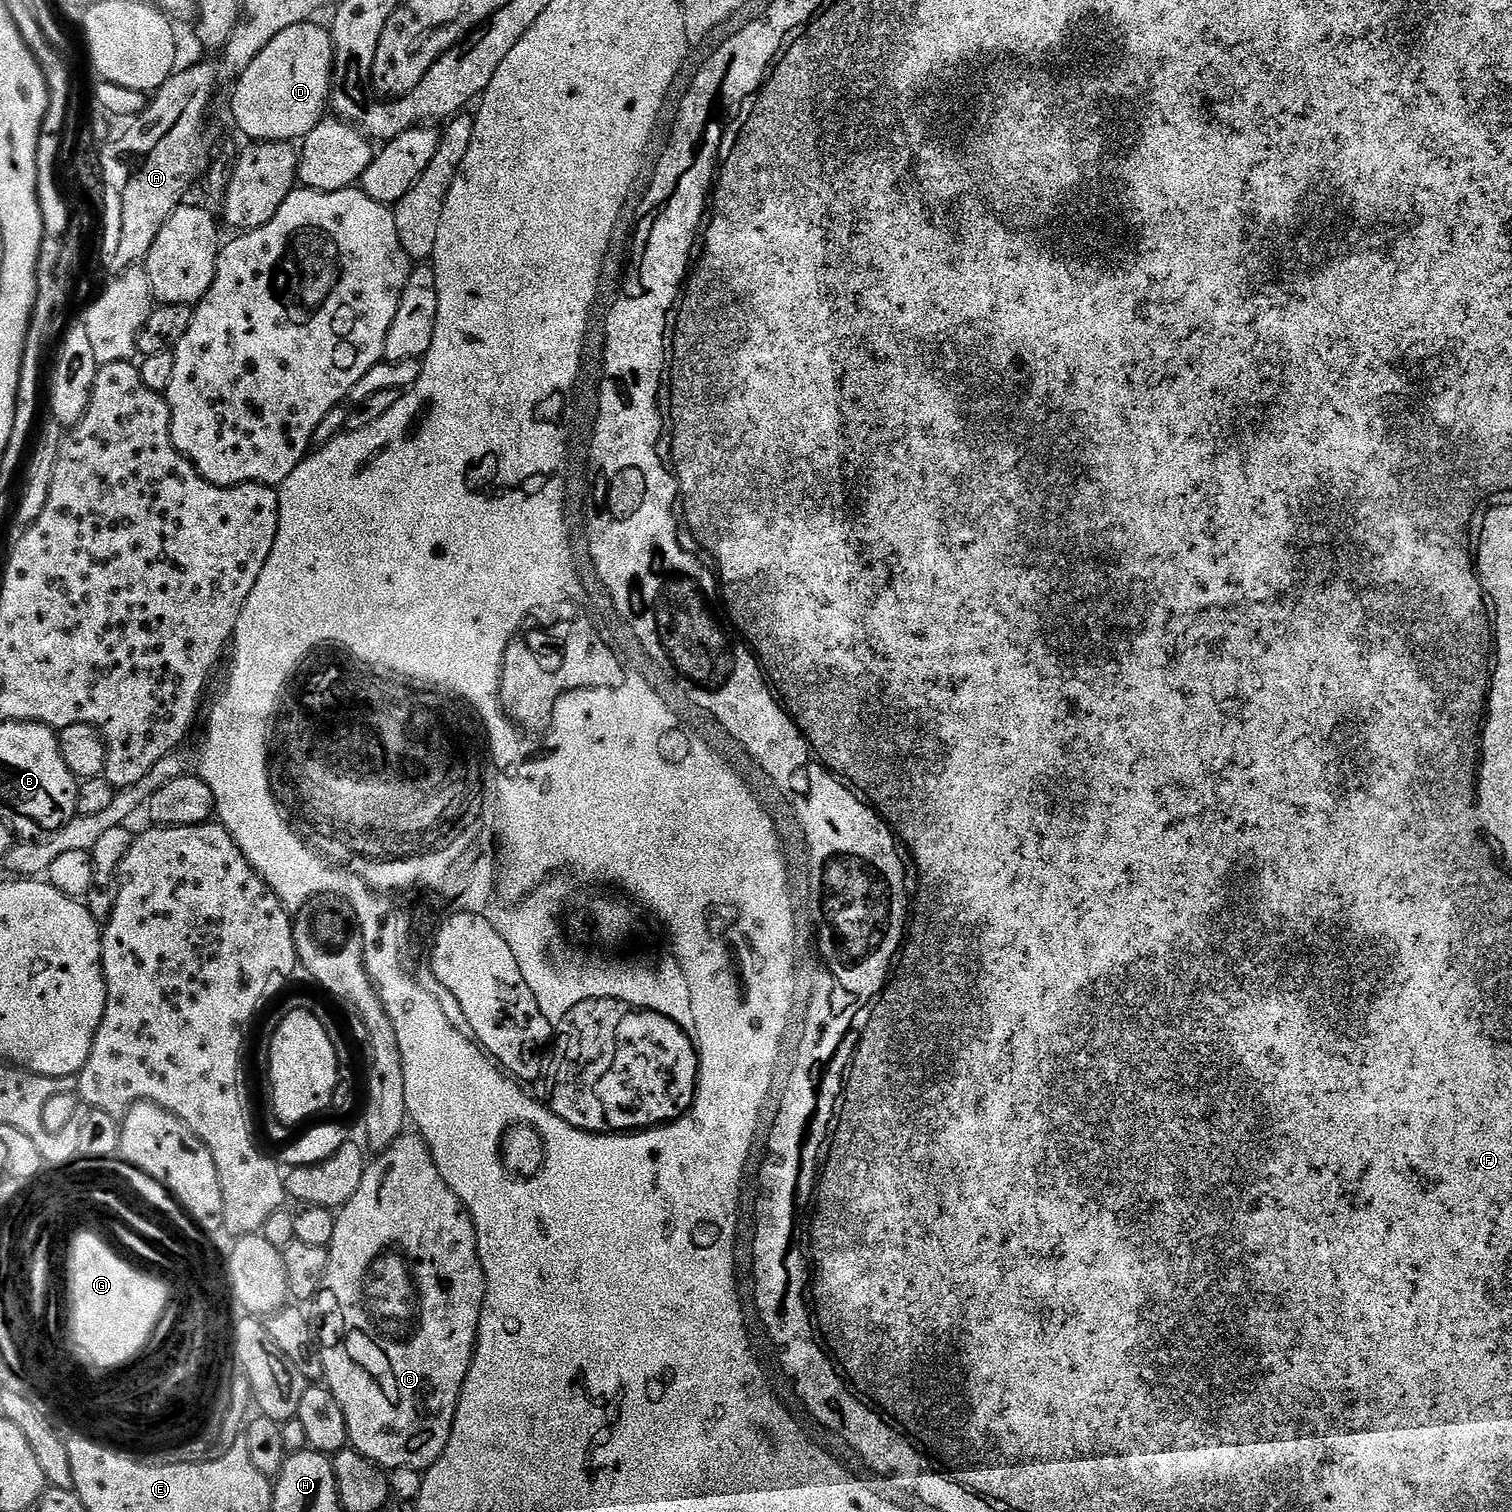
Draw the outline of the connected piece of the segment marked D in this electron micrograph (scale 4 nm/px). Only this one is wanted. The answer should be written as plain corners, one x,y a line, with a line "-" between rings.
309,22
290,26
289,29
282,31
276,38
257,57
250,62
250,66
238,76
235,81
236,89
232,92
232,116
236,119
236,124
240,127
240,132
244,136
249,136
252,142
300,142
305,136
310,134
310,130
314,130
314,126
318,126
321,120
325,119
326,113
330,108
330,97
332,94
332,70
334,67
334,53
332,50
332,33
327,27
324,28
319,22

